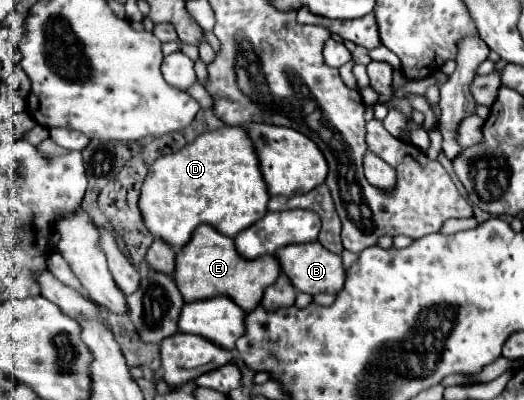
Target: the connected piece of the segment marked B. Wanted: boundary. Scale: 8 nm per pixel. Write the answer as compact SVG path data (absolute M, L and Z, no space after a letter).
M319 242L291 244L287 248L279 248L279 252L275 252L275 256L281 264L281 270L289 276L289 280L293 282L293 286L299 292L307 292L307 294L313 294L313 296L321 294L321 292L337 294L345 284L345 268L341 264L341 256L329 252Z

